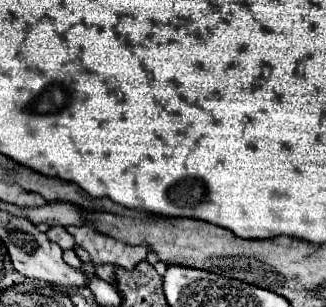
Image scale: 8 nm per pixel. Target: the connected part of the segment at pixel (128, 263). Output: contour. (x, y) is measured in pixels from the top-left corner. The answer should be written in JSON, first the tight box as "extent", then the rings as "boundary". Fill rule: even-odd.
{"extent":[67,226,149,270],"boundary":[[[67,226],[67,232],[73,234],[77,246],[89,252],[91,262],[95,266],[113,264],[113,266],[131,270],[135,268],[135,264],[145,260],[149,252],[147,246],[129,246],[123,242],[117,242],[109,236],[95,232],[91,226]]]}

